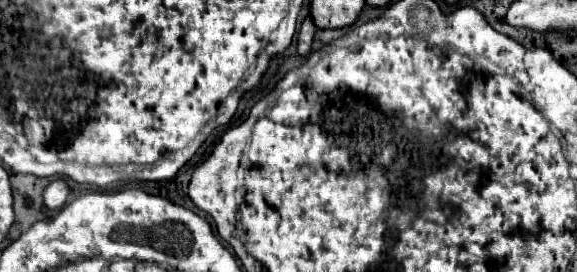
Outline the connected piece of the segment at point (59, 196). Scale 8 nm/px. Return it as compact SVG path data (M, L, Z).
M53 180L45 192L43 192L43 204L45 208L51 208L51 210L57 210L65 204L67 200L67 194L69 194L69 188L63 180Z

